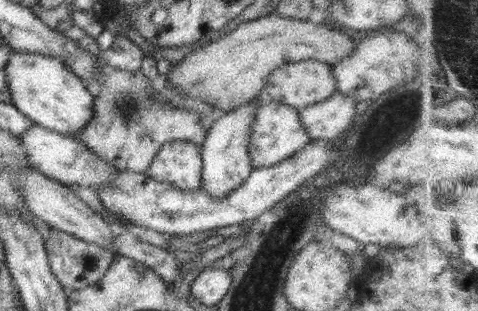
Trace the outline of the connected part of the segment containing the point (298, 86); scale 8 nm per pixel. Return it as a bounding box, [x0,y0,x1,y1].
[263,59,336,110]

